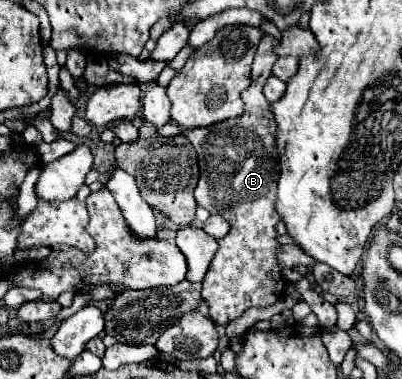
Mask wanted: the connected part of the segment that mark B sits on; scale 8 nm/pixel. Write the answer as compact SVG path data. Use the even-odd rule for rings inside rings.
M263 36L257 46L257 54L253 60L253 84L251 84L251 88L247 88L243 92L245 110L239 118L219 122L215 126L207 126L207 128L193 128L193 130L185 132L197 150L199 168L201 168L199 184L195 188L195 200L199 206L207 208L211 214L221 214L231 224L229 234L219 240L217 256L213 258L213 262L209 266L209 272L203 280L203 290L201 290L201 298L209 308L209 318L217 326L227 326L233 318L241 316L251 306L259 306L259 308L271 306L289 290L289 284L281 276L279 242L275 240L275 238L279 238L275 226L277 226L277 222L281 222L281 216L275 210L277 178L279 178L279 158L277 158L277 146L275 146L275 138L273 138L275 122L273 122L271 106L263 96L263 84L265 84L267 76L271 74L271 66L277 62L277 54L273 52L275 44L277 44L277 40L273 36Z

